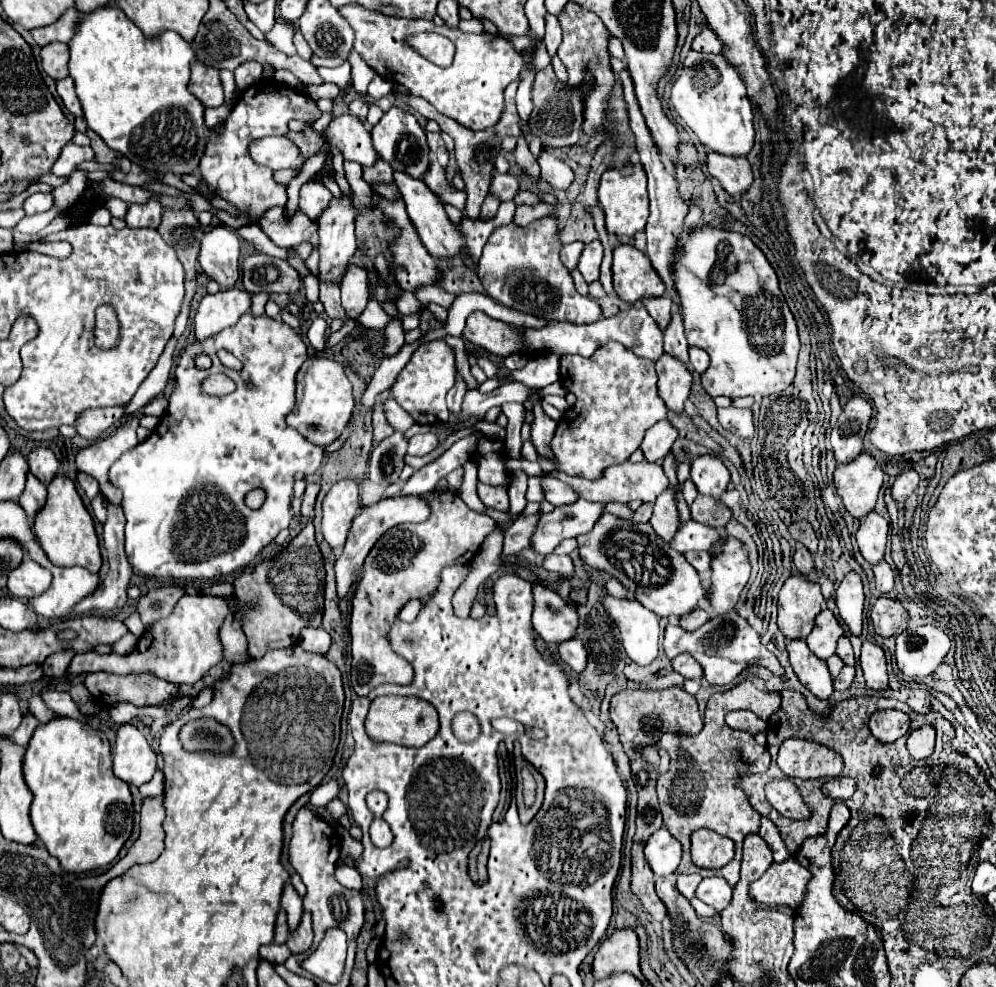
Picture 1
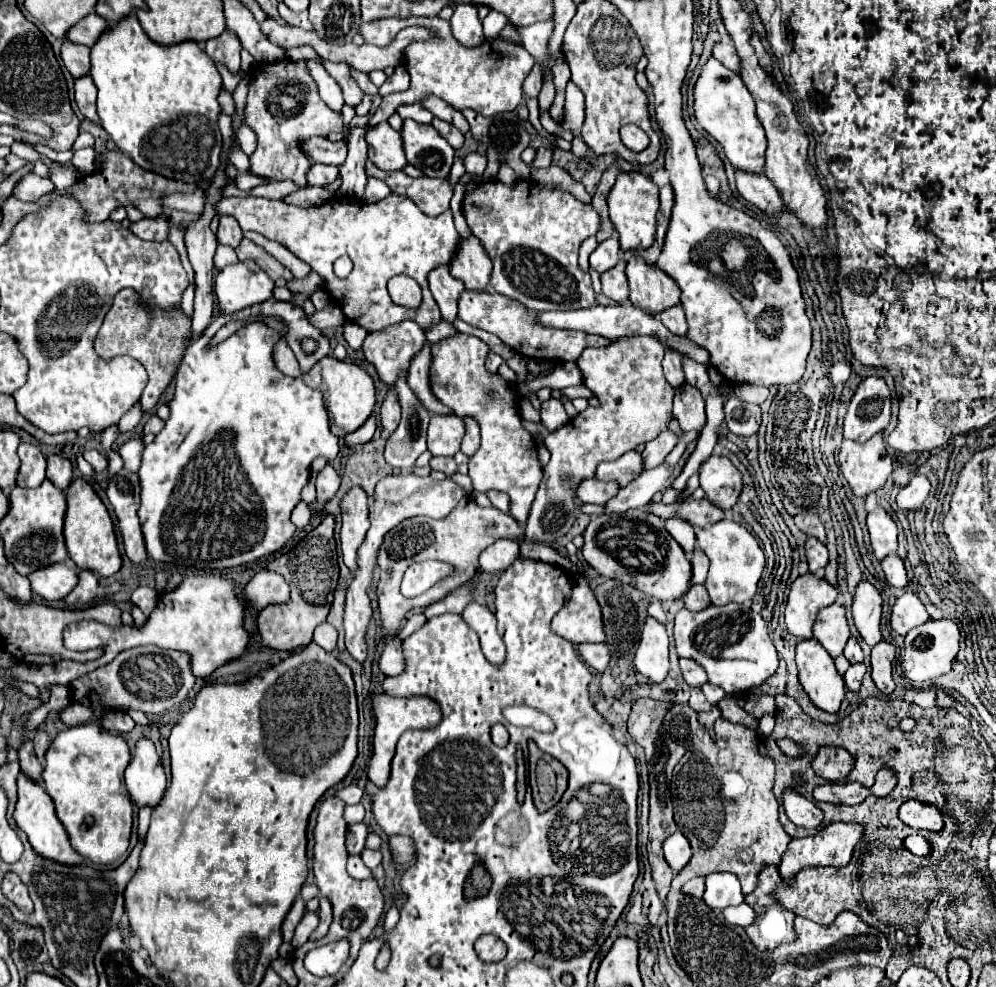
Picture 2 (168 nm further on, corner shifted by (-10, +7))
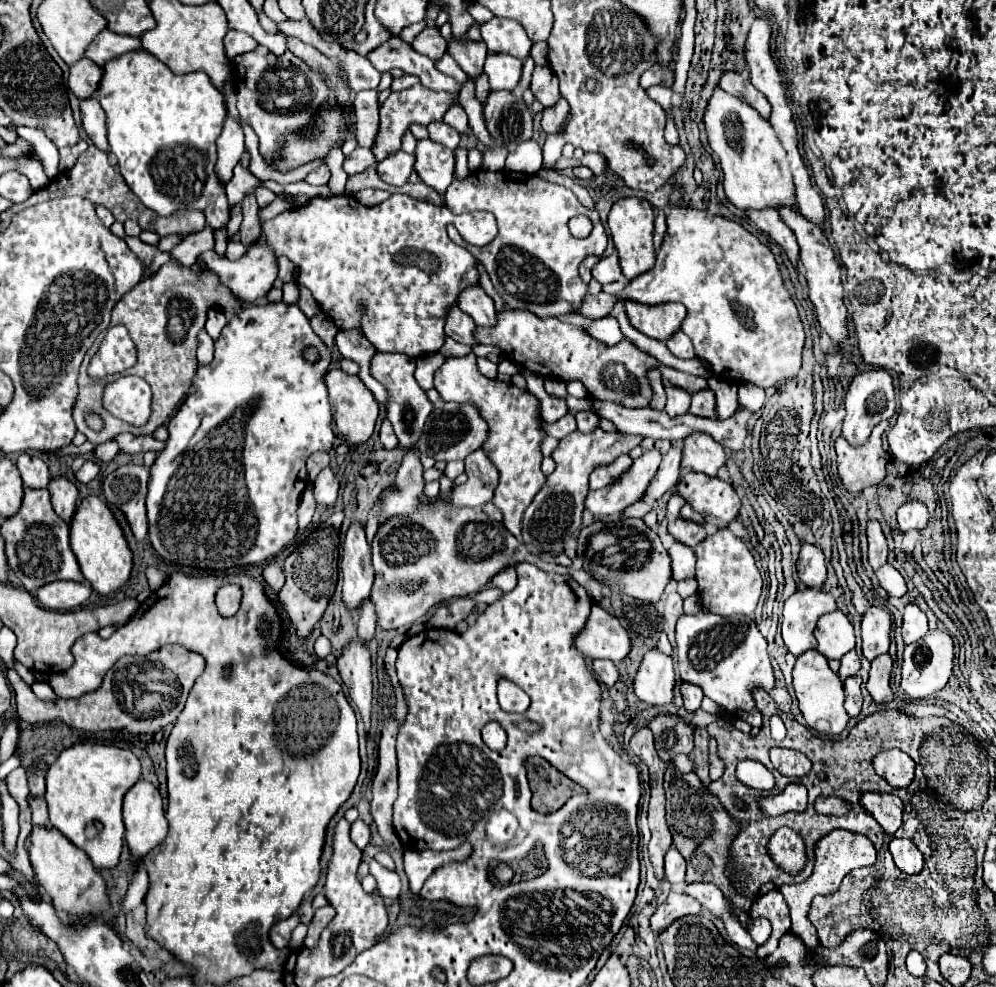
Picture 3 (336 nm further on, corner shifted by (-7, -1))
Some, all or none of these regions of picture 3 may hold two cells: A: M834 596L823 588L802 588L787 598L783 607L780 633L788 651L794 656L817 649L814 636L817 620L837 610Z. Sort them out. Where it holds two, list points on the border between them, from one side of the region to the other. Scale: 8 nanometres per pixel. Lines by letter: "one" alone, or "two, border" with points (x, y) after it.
A: one

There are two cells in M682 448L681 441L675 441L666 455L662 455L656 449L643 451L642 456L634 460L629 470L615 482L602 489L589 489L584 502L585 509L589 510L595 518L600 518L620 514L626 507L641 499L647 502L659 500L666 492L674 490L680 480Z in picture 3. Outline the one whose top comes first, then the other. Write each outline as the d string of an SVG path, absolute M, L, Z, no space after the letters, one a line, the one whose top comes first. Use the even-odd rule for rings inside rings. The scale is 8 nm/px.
M675 441L666 455L663 455L662 463L654 475L649 487L645 490L644 501L653 502L662 498L666 492L675 489L680 480L680 469L682 459L682 443Z
M658 450L643 451L629 470L612 484L598 490L589 489L584 505L595 518L620 514L626 507L643 499L663 455Z

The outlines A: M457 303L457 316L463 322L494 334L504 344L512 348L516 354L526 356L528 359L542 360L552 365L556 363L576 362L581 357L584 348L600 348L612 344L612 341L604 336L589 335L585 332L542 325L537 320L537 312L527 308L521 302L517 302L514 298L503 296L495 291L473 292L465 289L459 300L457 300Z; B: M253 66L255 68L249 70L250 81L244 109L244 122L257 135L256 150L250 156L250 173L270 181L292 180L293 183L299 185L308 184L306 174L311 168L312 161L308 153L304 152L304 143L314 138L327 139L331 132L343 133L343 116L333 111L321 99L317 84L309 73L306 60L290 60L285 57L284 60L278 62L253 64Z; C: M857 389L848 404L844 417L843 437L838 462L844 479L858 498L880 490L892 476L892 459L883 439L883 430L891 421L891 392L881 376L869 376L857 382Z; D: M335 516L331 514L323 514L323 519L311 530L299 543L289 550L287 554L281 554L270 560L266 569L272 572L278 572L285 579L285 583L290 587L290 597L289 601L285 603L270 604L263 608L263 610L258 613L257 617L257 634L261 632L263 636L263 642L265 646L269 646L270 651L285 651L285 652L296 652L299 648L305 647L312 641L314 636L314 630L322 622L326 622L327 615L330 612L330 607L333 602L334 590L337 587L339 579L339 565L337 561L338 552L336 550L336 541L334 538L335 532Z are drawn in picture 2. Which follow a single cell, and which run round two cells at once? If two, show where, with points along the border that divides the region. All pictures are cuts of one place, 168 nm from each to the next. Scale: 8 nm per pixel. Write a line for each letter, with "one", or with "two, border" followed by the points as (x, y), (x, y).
A: one
B: one
C: two, border (881, 431), (877, 431), (864, 442), (848, 438), (844, 439)
D: one

